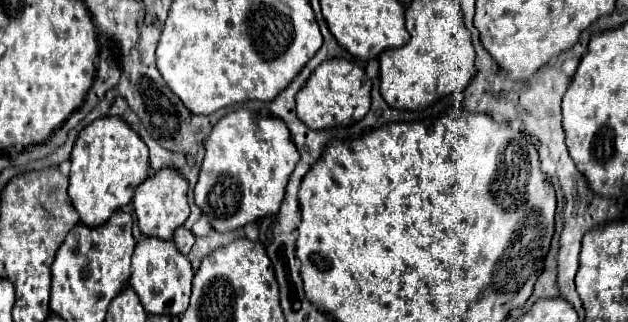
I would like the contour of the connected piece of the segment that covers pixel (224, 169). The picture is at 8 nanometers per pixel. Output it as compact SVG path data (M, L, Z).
M248 110L230 112L216 122L204 146L206 152L200 164L194 200L214 230L230 232L278 212L288 178L300 158L282 118L262 118Z

